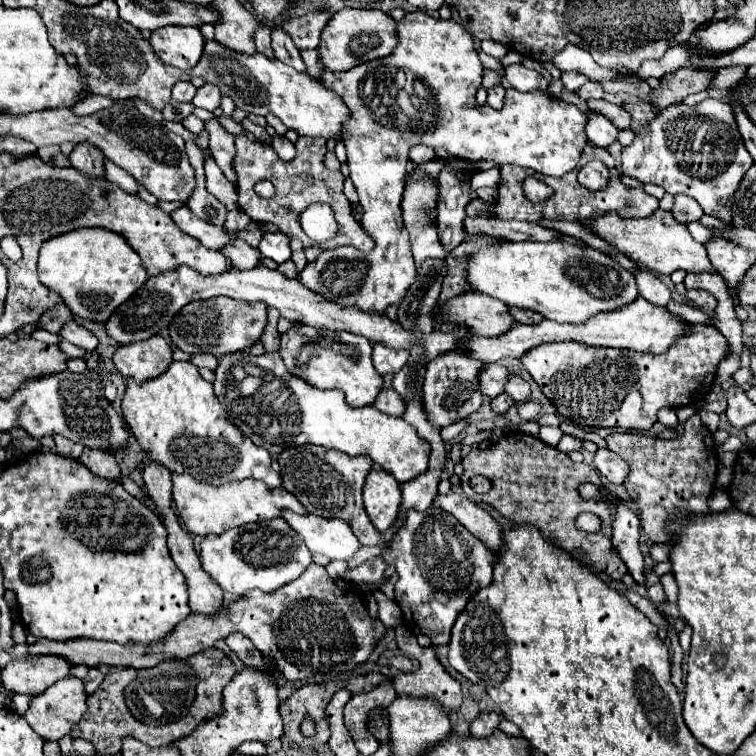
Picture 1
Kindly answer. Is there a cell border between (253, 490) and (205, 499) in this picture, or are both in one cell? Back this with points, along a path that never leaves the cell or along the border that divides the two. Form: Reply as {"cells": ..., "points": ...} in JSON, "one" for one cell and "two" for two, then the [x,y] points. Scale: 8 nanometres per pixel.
{"cells":"one","points":[[229,502]]}

